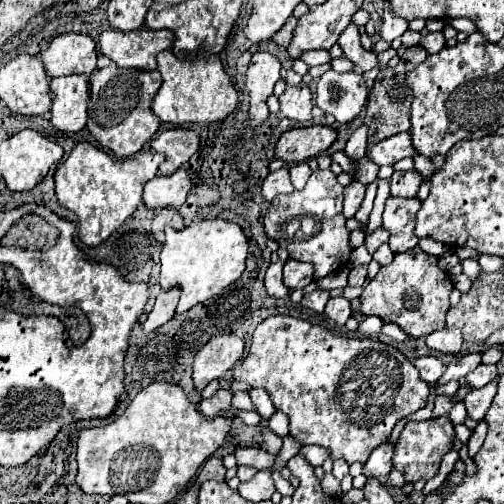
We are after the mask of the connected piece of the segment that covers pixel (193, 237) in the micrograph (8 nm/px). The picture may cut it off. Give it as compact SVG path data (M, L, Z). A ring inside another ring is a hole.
M202 219L202 221L192 221L188 227L176 231L172 227L166 227L166 241L164 249L160 253L160 285L164 287L160 295L156 297L154 309L150 311L148 319L144 321L144 331L150 333L170 321L174 313L184 313L196 303L202 303L210 297L216 297L224 287L234 283L244 267L246 267L246 255L248 255L248 237L244 235L242 227L232 221L224 219ZM170 287L170 291L166 291ZM178 287L182 287L182 295ZM180 297L180 303L178 303Z

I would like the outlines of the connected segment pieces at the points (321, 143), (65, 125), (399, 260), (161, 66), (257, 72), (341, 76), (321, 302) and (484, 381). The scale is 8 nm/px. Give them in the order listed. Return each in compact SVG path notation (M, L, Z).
M310 125L310 127L294 127L280 135L274 157L282 159L284 163L298 163L306 161L308 157L320 155L326 151L336 139L336 131L324 125Z
M88 75L54 77L50 81L50 89L54 93L50 123L64 133L84 129L88 119Z
M416 247L394 255L390 265L380 267L378 275L360 295L360 311L364 315L378 315L386 323L398 323L410 337L426 337L446 327L446 311L450 309L448 297L452 289L454 283L450 275L438 267L438 257Z
M170 49L158 55L158 71L162 73L162 87L152 101L152 111L164 123L214 123L228 117L238 105L238 91L226 75L218 55L178 59Z
M264 51L252 53L252 61L246 71L246 89L250 91L250 121L244 129L244 137L254 135L254 127L268 117L266 99L280 79L280 61Z
M326 71L316 85L316 105L338 123L350 123L358 117L368 99L368 87L362 75Z
M316 289L316 291L304 295L302 305L308 307L308 309L312 309L312 311L316 311L316 313L322 313L324 307L326 307L326 303L328 303L328 299L330 299L330 293L328 293L328 291Z
M478 365L468 377L466 377L466 383L474 389L480 389L484 385L488 385L494 377L498 375L496 371L496 365Z

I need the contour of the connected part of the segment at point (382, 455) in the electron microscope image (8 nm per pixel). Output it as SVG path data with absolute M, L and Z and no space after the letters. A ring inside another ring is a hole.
M390 443L376 447L370 459L364 463L364 473L374 479L384 479L392 469L392 453L394 453L394 447Z

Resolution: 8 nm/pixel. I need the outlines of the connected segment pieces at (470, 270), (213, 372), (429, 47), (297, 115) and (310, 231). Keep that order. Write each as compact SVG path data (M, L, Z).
M464 259L464 261L460 261L460 265L462 265L462 271L464 271L472 281L478 281L478 275L482 273L482 269L480 269L480 265L478 265L476 259Z
M236 335L212 337L196 355L192 377L196 391L202 391L212 379L220 379L242 357L244 341Z
M436 31L436 33L428 33L426 37L422 37L420 45L428 51L428 53L438 53L444 45L446 45L446 39L444 39L444 33L442 31Z
M300 83L294 87L286 87L280 95L280 115L296 121L312 121L312 95L308 85Z
M318 169L310 175L304 189L272 199L264 215L266 235L284 247L292 259L312 263L314 279L340 269L350 257L350 231L346 229L346 219L342 215L342 189L344 187L336 181L336 175L330 169Z

